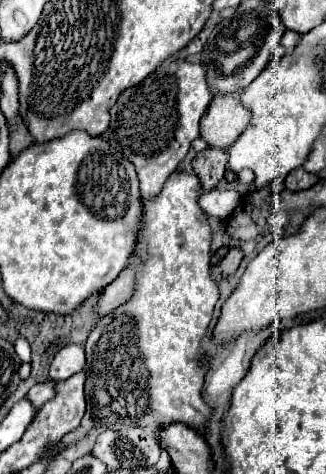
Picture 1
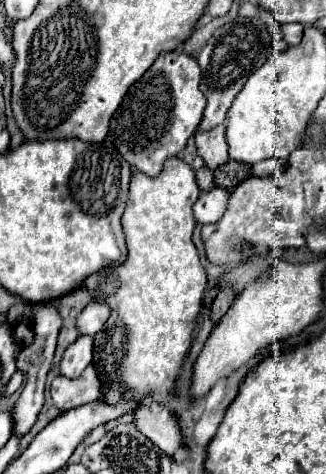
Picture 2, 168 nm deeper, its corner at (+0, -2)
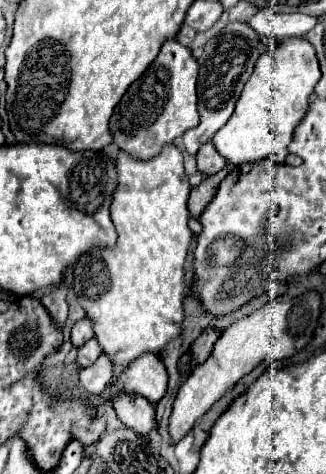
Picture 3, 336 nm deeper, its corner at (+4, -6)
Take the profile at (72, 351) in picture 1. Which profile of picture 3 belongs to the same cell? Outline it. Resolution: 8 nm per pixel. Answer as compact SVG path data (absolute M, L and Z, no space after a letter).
M90 339L90 341L86 341L80 349L78 349L78 355L76 355L76 365L78 367L82 367L82 369L86 369L86 367L90 367L98 357L100 357L100 345L96 343L96 339Z

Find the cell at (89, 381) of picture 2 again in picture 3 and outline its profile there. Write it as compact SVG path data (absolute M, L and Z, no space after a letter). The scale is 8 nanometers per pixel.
M100 355L92 367L80 371L80 385L92 395L100 395L104 391L104 385L108 385L112 377L114 377L114 367L110 359L106 355Z

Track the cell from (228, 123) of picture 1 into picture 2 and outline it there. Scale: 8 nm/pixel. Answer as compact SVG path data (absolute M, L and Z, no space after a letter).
M218 125L214 131L198 131L196 133L198 155L206 161L206 165L214 171L216 167L228 161L228 143L226 143L226 127Z

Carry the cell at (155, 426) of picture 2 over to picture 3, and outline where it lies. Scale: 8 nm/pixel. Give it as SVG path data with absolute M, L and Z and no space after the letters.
M120 395L114 399L114 409L118 419L140 435L148 435L152 429L156 429L156 409L144 397Z

